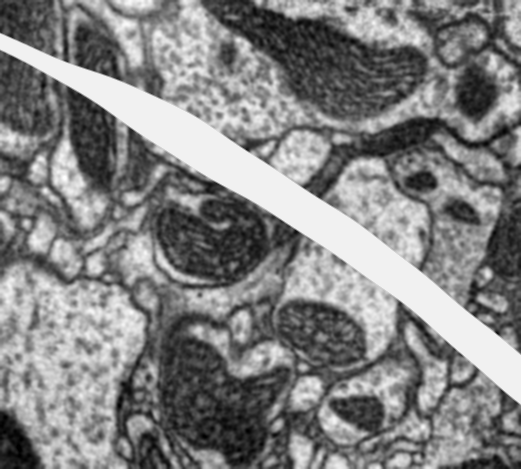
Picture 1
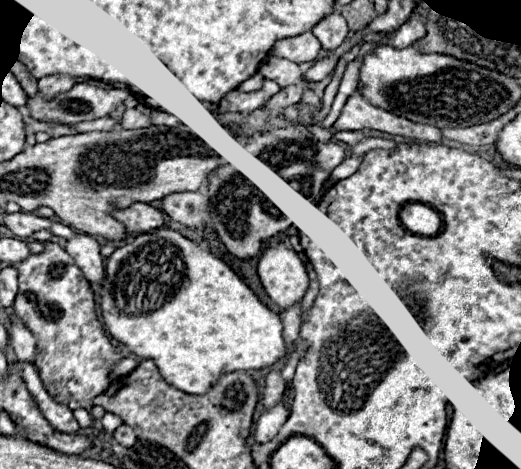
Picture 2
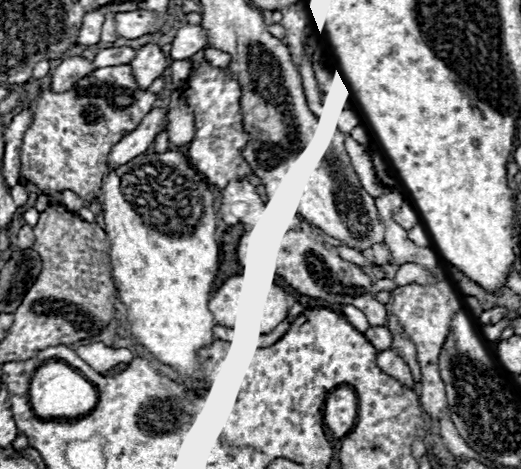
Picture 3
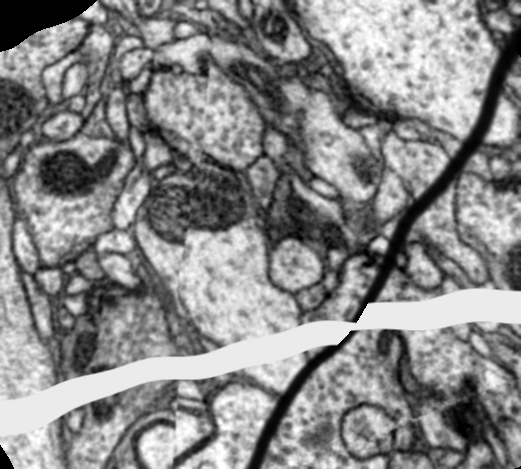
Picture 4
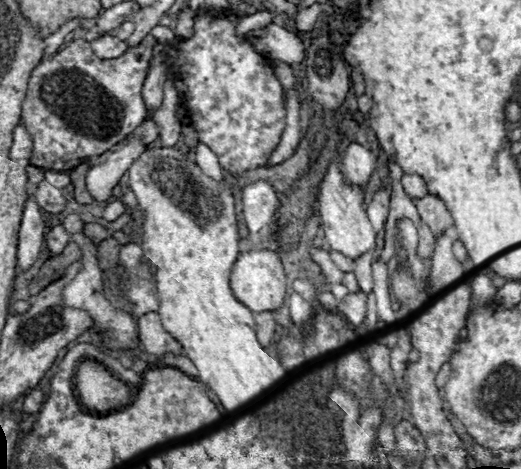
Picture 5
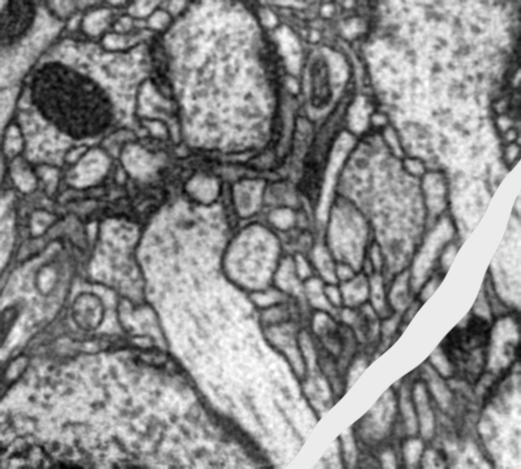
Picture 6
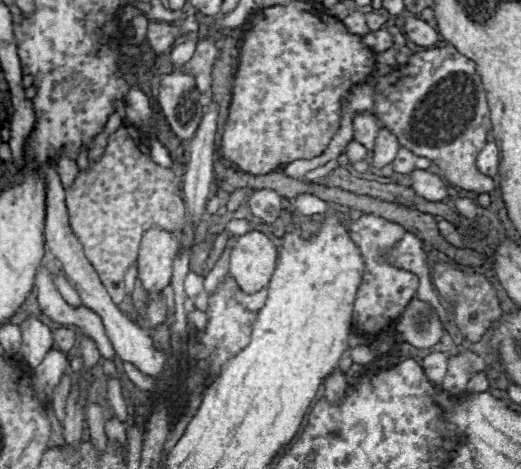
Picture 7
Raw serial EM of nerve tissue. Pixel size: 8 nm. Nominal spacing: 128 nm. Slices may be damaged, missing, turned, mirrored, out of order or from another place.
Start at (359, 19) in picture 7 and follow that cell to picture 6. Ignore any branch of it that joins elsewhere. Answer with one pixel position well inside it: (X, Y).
(160, 20)

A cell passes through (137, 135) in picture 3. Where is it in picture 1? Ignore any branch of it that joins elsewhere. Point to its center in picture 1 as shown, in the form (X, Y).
(305, 394)

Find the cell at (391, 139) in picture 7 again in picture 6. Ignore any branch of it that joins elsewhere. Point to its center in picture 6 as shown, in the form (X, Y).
(212, 329)

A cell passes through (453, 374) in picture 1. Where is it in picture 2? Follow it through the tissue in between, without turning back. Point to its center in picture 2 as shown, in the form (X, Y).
(62, 417)

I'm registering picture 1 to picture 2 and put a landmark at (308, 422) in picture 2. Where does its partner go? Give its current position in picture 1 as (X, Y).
(431, 102)

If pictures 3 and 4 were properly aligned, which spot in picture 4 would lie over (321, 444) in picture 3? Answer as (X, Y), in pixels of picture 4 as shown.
(387, 381)

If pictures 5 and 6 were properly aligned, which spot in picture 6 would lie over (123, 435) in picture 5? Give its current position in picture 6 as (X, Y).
(93, 403)

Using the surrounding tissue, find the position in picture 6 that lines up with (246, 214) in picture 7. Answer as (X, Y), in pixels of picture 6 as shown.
(262, 205)

